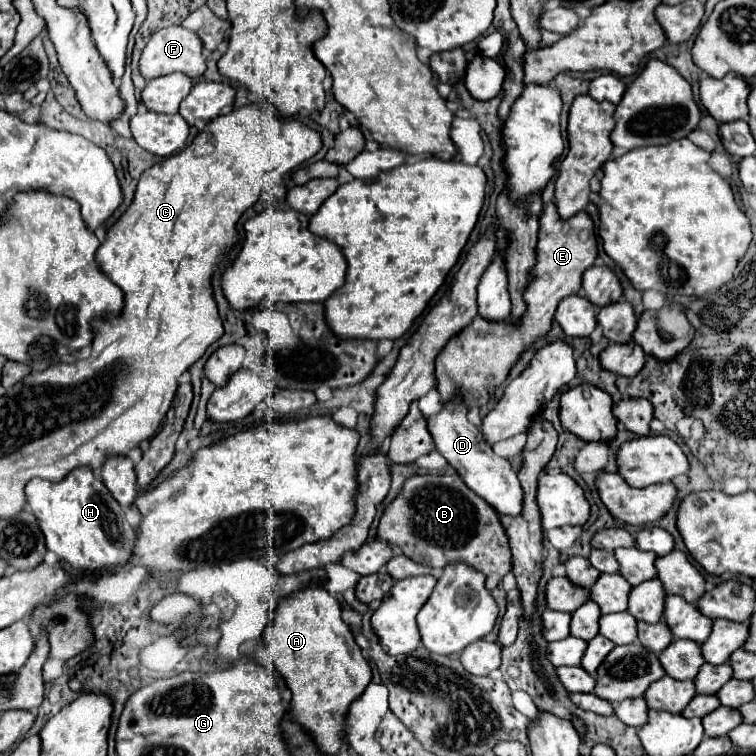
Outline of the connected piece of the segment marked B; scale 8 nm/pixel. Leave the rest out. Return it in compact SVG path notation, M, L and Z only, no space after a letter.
M457 474L409 478L401 494L387 506L379 522L379 536L397 544L405 556L437 570L449 562L465 562L487 576L487 590L493 590L513 568L509 538L497 512L475 496Z

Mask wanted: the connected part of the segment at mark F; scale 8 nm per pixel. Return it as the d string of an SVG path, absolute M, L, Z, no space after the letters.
M171 26L171 28L163 28L159 32L155 32L149 40L149 44L145 46L143 54L141 54L141 76L145 80L151 78L159 78L165 76L169 72L183 72L185 76L189 76L191 80L201 78L205 72L205 56L203 56L203 42L201 38L197 38L197 34L193 34L191 30L185 30L183 26Z

